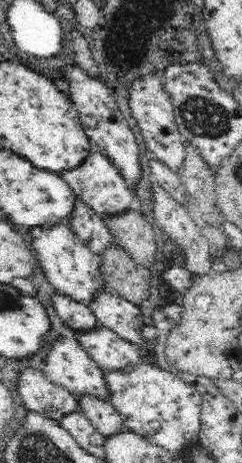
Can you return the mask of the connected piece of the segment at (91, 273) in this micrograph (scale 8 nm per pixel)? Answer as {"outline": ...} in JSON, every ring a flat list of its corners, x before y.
{"outline":[[68,224,34,227,30,236,32,236,32,250,36,252,41,271,44,272,49,285,54,286,54,294,66,296,86,306,94,303,95,298,104,290,102,274,98,271,102,256,95,255]]}

